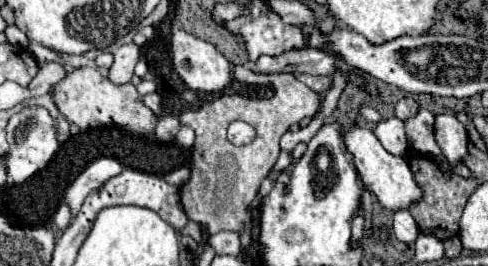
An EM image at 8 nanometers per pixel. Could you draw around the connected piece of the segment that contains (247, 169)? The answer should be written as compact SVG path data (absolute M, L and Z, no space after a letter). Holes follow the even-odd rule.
M293 74L253 76L255 84L273 84L271 98L245 98L239 94L225 94L213 102L207 102L197 112L181 114L181 124L195 130L197 140L193 146L191 178L181 186L181 202L187 216L207 228L209 234L231 230L241 236L241 244L251 242L251 216L247 212L249 202L255 198L261 182L271 172L279 158L279 140L291 124L301 122L305 116L313 116L319 110L319 96L299 82ZM235 120L253 124L257 130L255 140L249 146L233 146L227 142L227 126Z

